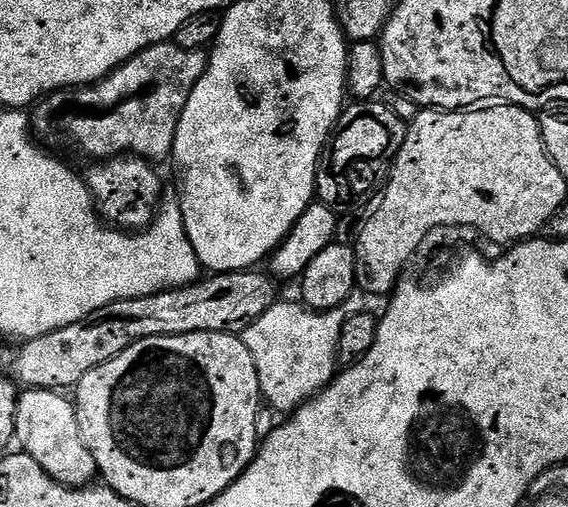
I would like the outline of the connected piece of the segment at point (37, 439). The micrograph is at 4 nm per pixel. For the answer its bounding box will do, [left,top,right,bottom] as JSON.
[16,390,97,488]

